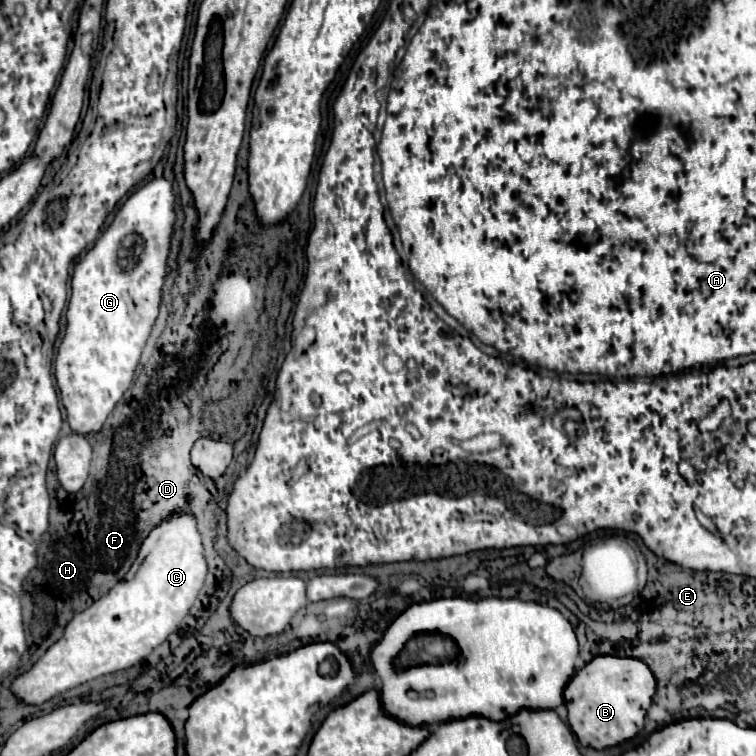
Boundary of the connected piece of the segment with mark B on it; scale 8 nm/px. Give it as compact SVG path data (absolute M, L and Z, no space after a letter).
M596 656L568 682L564 690L568 724L582 746L596 750L616 746L642 730L654 692L656 680L644 662L636 658Z

